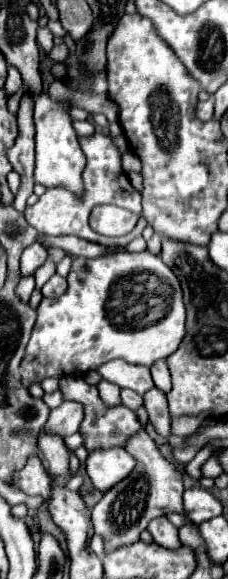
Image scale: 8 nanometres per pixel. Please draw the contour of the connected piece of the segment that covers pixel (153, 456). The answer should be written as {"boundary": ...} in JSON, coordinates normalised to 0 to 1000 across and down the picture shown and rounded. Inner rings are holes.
{"boundary":[[[614,743],[605,750],[561,756],[553,777],[596,791],[596,808],[561,826],[544,826],[526,836],[482,843],[404,881],[412,919],[456,929],[465,953],[596,936],[614,929],[614,919],[640,915],[667,895],[719,891],[728,884],[781,884],[807,891],[807,874],[798,874],[807,812],[702,784],[693,770],[640,750],[640,743]]]}

